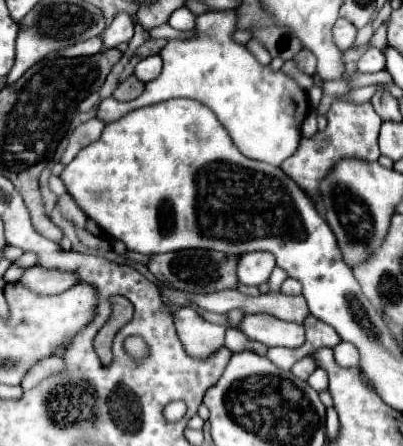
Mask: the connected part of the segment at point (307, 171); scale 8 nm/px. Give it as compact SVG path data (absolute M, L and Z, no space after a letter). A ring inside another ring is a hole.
M337 99L327 111L327 127L325 131L317 131L313 137L301 137L299 149L293 157L281 163L285 175L289 175L301 191L305 191L315 203L321 201L321 179L337 165L341 159L361 159L361 161L377 161L381 157L377 137L381 127L381 117L375 113L371 103L351 103L345 99Z

